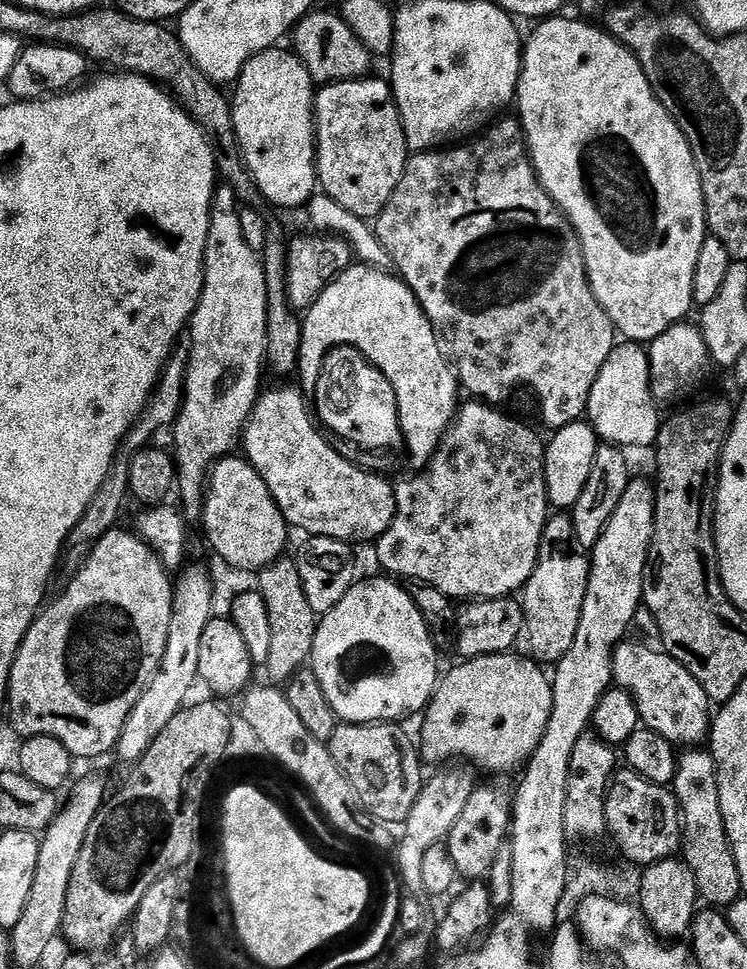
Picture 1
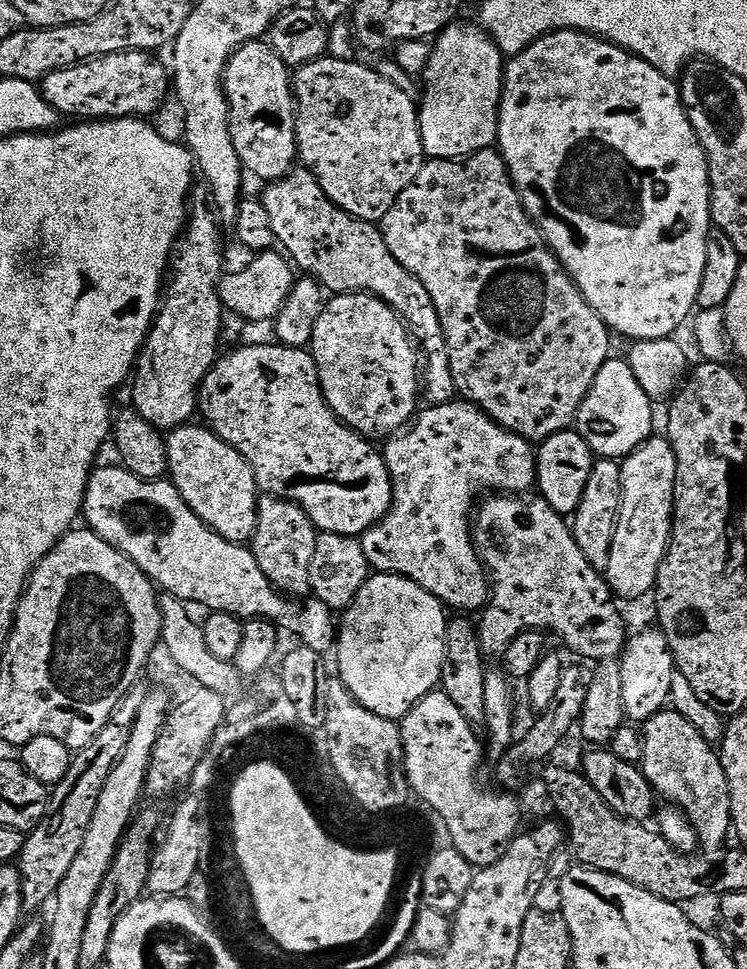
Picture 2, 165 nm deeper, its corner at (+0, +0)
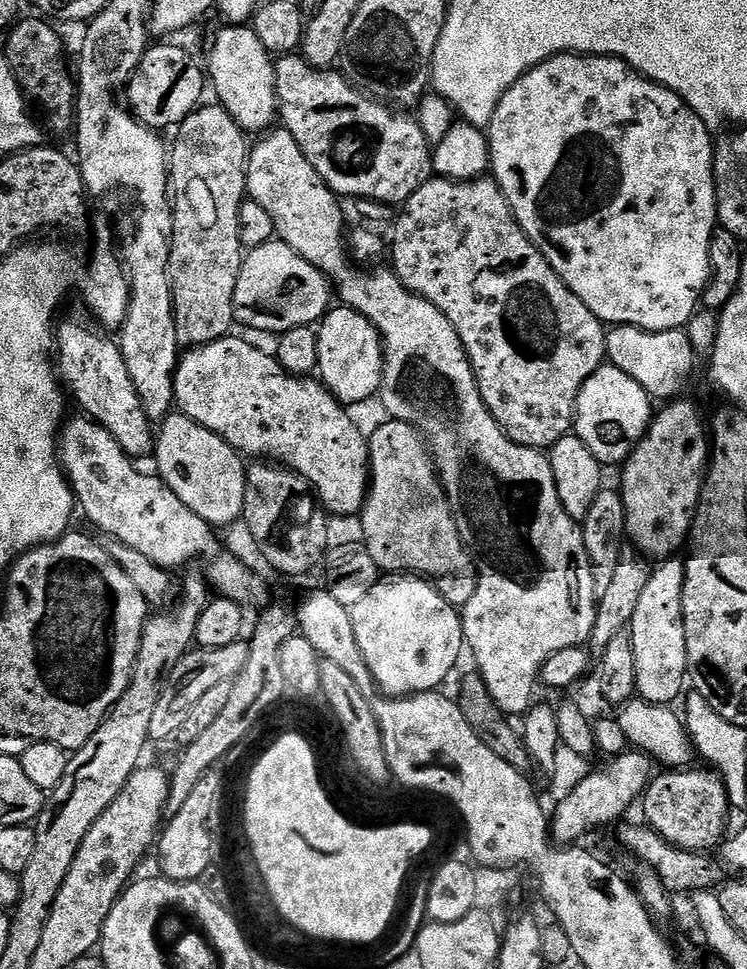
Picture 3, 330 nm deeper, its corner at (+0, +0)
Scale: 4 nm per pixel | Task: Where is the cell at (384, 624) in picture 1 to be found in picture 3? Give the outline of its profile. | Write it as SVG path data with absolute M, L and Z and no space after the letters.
M392 574L387 578L377 579L375 586L370 590L370 594L362 597L362 602L358 602L352 609L352 621L354 622L354 638L358 638L358 650L362 650L362 658L366 662L366 666L370 670L370 674L376 680L376 687L385 697L403 698L405 696L414 696L418 692L431 692L439 689L440 683L447 678L452 672L452 667L460 660L460 651L465 651L464 627L460 621L461 613L450 602L446 602L446 598L442 598L442 594L438 594L438 590L433 588L427 580L415 574Z

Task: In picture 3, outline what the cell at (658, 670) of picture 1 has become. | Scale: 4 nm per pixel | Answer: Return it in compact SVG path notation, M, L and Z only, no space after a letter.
M283 126L261 135L257 140L260 141L257 144L255 141L254 147L248 154L246 169L248 178L247 195L254 202L258 202L258 206L263 206L269 212L270 218L274 218L278 239L286 242L286 246L290 246L290 250L294 250L302 258L306 258L306 262L310 262L310 266L322 270L322 274L328 277L334 285L334 292L339 303L343 307L353 308L358 314L362 314L380 331L380 338L384 345L384 377L380 383L378 400L384 403L384 408L388 411L387 415L391 419L406 422L420 433L435 463L440 485L444 487L444 495L447 496L449 505L451 505L452 518L458 526L460 541L464 543L468 555L472 557L472 563L476 565L474 598L470 598L470 602L464 604L460 618L464 627L464 642L467 651L469 653L472 651L472 656L476 659L477 666L480 667L477 668L478 674L486 682L488 693L496 699L496 705L500 707L500 711L504 713L505 717L523 717L528 709L533 707L532 691L538 688L538 677L546 658L550 658L550 654L558 654L558 650L587 645L592 639L592 631L596 621L598 589L594 582L592 563L588 560L586 554L584 529L577 521L570 518L570 514L566 514L566 506L562 506L562 498L558 498L558 486L554 486L554 472L547 455L539 448L527 448L511 440L505 433L503 426L494 418L494 414L490 414L486 402L482 402L482 394L476 385L476 375L472 372L472 364L468 360L468 355L464 352L462 342L458 338L450 318L446 318L446 314L442 314L442 310L438 310L438 306L434 306L426 298L411 292L396 277L395 271L367 272L364 269L367 267L361 266L353 259L350 255L349 245L346 243L346 232L344 236L344 212L340 209L341 201L336 193L330 191L326 186L326 182L320 177L318 170L314 170L314 166L310 166L306 154L302 154L298 142L294 142L292 135Z

